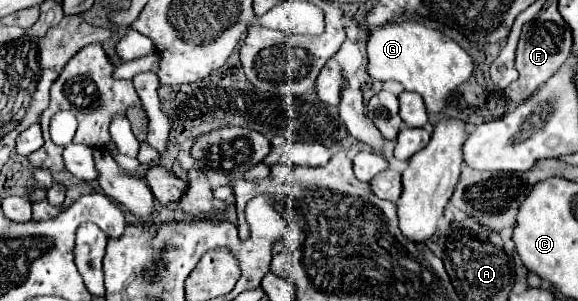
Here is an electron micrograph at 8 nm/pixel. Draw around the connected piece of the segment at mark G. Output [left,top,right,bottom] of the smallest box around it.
[367,19,473,113]

